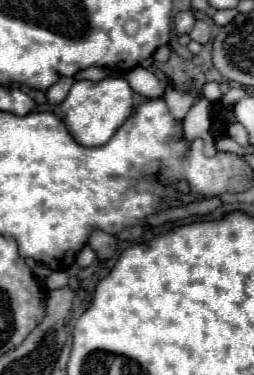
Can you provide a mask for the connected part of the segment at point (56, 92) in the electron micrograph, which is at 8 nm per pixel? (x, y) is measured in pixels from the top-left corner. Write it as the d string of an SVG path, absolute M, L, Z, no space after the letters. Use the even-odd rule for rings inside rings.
M62 77L58 83L54 83L54 85L48 89L48 93L46 93L48 103L52 103L52 105L62 103L62 101L66 99L66 93L70 91L72 85L74 85L74 77Z

